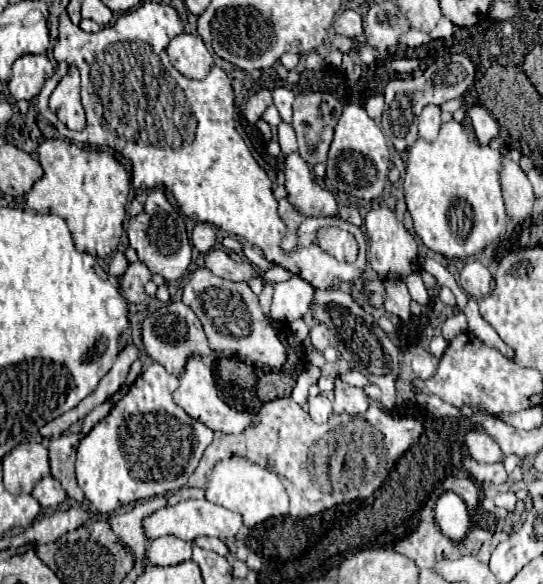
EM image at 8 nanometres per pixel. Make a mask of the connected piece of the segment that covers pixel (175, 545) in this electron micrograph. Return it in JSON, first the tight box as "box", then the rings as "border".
{"box":[148,537,192,567],"border":[[[158,537],[148,545],[148,561],[150,565],[168,567],[184,563],[192,557],[192,545],[178,537]]]}

